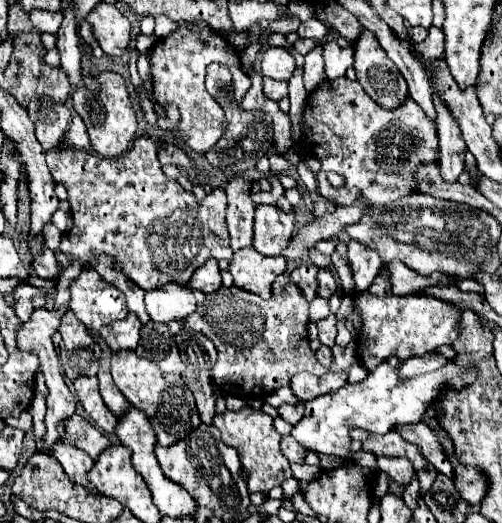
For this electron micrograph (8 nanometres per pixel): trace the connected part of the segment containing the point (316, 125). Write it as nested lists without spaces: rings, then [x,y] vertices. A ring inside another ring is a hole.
[[[328,42],[324,44],[322,54],[326,62],[326,76],[330,80],[322,82],[320,88],[310,92],[302,114],[300,142],[296,146],[302,154],[314,154],[314,158],[320,160],[320,194],[336,200],[336,204],[342,206],[348,206],[356,200],[384,206],[412,194],[414,188],[408,184],[408,180],[412,180],[416,164],[438,160],[436,124],[432,124],[420,106],[410,98],[402,102],[400,108],[388,112],[382,110],[356,80],[350,82],[348,78],[342,78],[354,64],[352,46],[340,48],[336,42]],[[330,170],[346,178],[342,188],[330,186],[326,180],[326,172]]]

